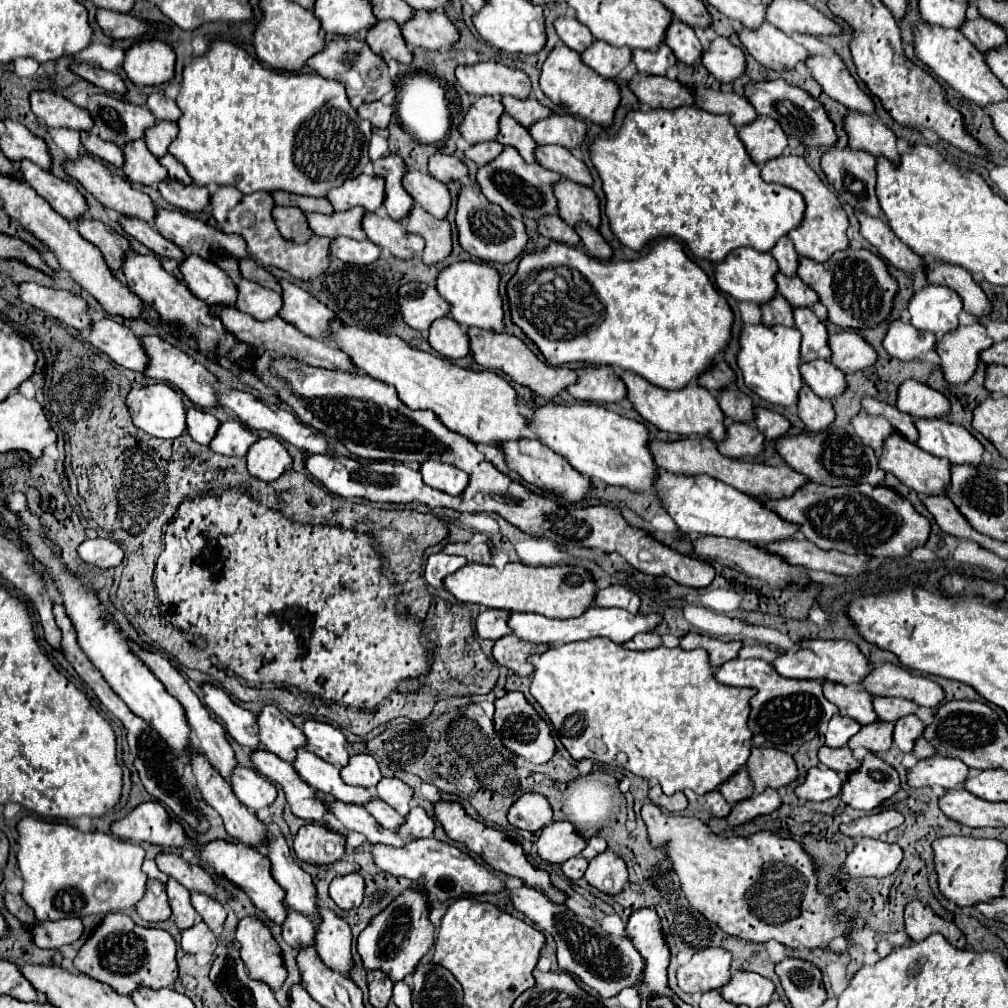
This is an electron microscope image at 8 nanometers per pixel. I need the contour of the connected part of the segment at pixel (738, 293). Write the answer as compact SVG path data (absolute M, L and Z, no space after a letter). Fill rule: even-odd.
M740 247L724 259L724 263L716 265L716 283L718 287L732 295L738 301L750 301L756 305L764 305L770 299L776 297L778 287L776 287L776 273L778 273L778 263L772 259L772 255L760 255L760 251L752 251L752 247Z

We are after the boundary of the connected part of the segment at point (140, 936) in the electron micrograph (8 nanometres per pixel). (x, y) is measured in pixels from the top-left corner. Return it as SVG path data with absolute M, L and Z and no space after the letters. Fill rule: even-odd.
M108 913L78 951L74 967L96 981L110 985L120 995L132 995L142 987L172 987L178 979L176 943L168 931L134 925L126 913Z

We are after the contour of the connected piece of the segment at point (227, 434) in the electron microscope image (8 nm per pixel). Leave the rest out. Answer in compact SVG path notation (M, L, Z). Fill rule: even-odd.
M226 421L220 423L214 439L208 443L208 449L218 455L232 455L232 457L244 457L248 447L256 441L258 437L248 431L244 425L238 421Z

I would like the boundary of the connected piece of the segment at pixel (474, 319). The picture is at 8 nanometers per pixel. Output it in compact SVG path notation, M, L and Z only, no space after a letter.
M458 261L440 271L436 279L438 293L452 305L452 319L462 327L480 327L504 333L504 303L500 297L500 275L494 267L476 261Z

